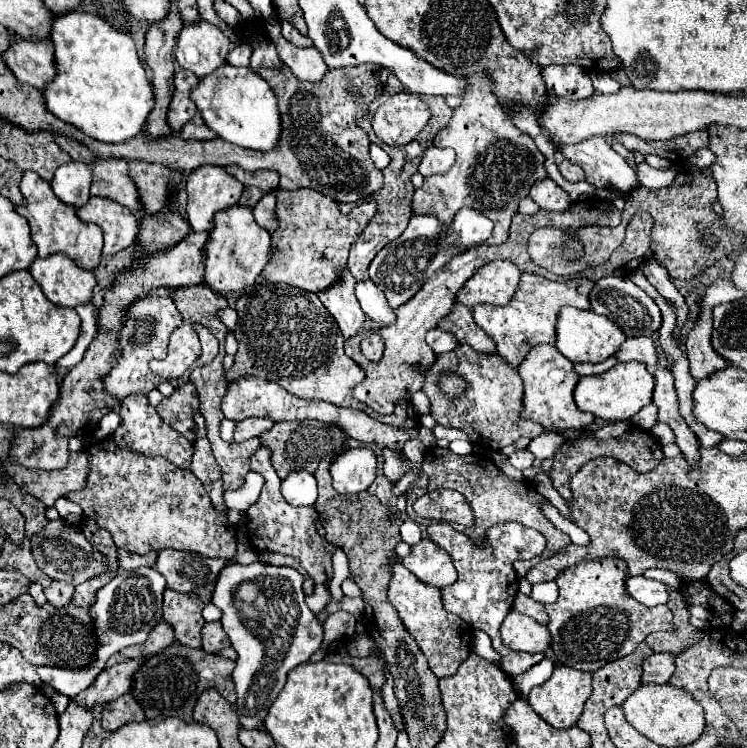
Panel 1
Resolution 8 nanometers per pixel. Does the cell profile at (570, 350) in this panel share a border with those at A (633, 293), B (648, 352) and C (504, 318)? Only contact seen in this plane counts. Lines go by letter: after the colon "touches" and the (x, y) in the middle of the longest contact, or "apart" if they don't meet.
A: touches (610, 320)
B: touches (620, 346)
C: touches (558, 315)

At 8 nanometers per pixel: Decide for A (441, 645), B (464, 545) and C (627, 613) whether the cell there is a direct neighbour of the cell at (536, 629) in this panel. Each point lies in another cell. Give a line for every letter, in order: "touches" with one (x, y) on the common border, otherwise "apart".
A: apart
B: touches (512, 648)
C: touches (550, 635)

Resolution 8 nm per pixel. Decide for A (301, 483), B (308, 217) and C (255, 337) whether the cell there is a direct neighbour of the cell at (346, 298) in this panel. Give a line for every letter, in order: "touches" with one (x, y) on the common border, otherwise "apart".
A: apart
B: touches (334, 283)
C: touches (331, 315)

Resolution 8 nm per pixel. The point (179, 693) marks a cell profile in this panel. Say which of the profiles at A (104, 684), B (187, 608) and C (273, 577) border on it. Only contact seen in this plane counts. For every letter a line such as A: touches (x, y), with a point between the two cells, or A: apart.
A: touches (133, 674)
B: touches (187, 646)
C: touches (233, 683)

